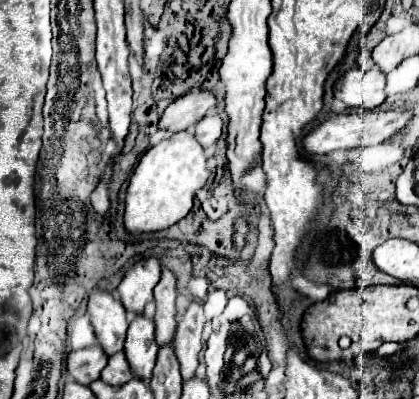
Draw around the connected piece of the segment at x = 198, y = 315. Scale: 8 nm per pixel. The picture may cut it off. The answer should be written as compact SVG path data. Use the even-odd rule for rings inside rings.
M192 302L184 314L184 320L180 322L176 330L176 338L172 342L174 354L180 362L180 372L184 382L188 378L196 376L198 368L198 352L202 348L202 328L204 328L204 310L202 304Z

